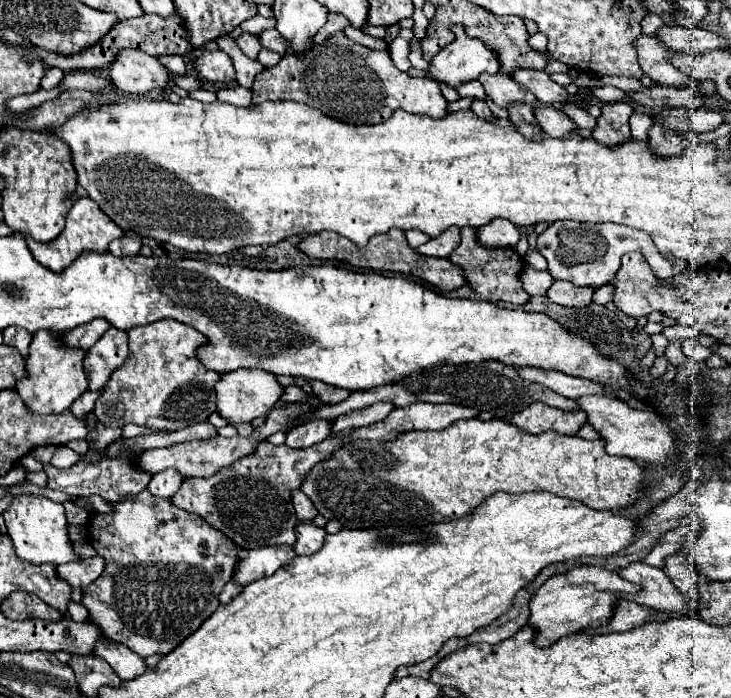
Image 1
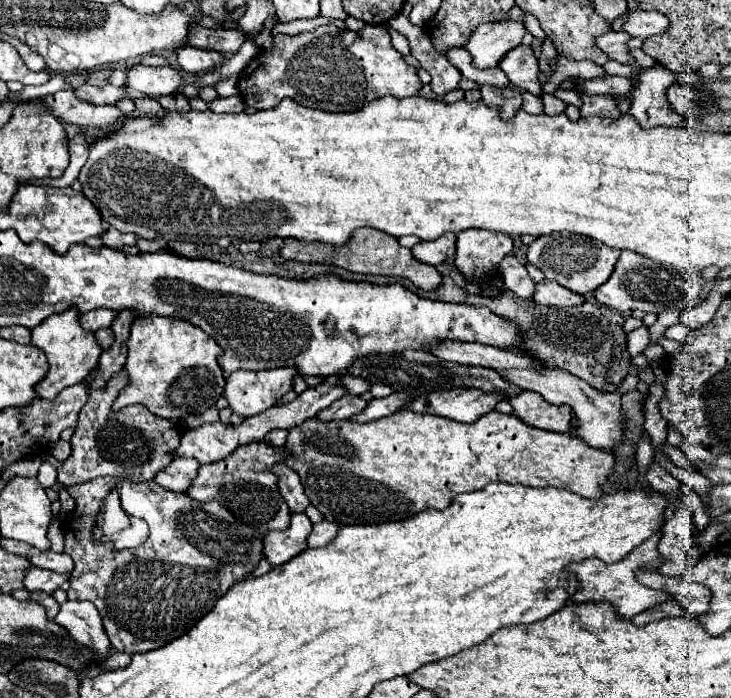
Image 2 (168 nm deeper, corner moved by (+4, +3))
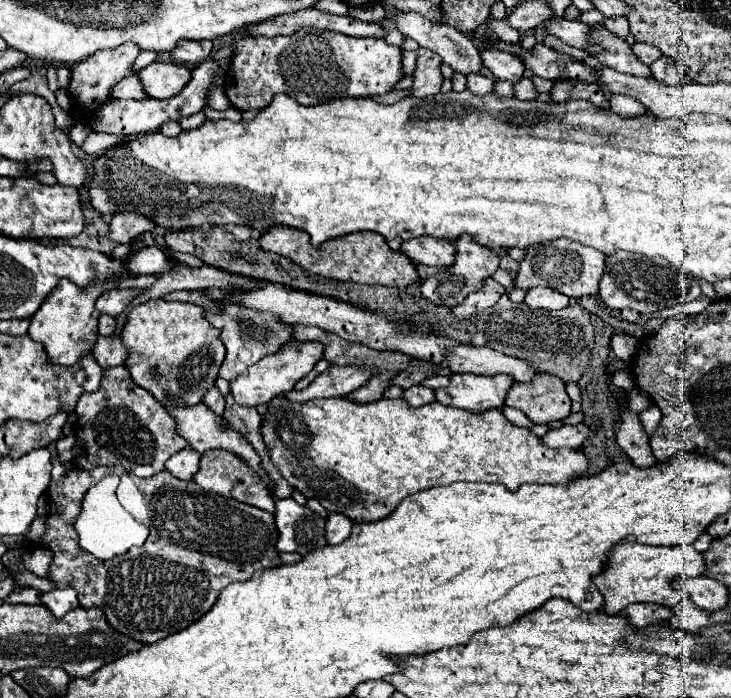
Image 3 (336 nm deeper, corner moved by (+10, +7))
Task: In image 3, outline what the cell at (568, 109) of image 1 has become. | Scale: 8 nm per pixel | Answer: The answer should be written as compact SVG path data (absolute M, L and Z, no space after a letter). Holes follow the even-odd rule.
M522 78L518 84L514 84L514 96L518 100L534 100L536 94L538 92L536 92L532 80L528 80L528 78Z

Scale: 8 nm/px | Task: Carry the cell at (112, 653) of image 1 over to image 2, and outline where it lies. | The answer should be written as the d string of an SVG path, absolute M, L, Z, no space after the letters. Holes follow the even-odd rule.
M66 600L60 606L58 616L54 618L56 624L66 628L66 632L82 646L90 648L94 654L106 660L112 652L112 644L102 628L102 618L94 604L90 602L76 602Z

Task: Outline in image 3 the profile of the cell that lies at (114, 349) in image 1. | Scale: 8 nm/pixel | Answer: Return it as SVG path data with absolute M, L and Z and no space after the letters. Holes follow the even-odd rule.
M102 314L100 316L100 324L98 324L98 334L102 336L112 336L116 330L116 318L108 316L108 314Z

